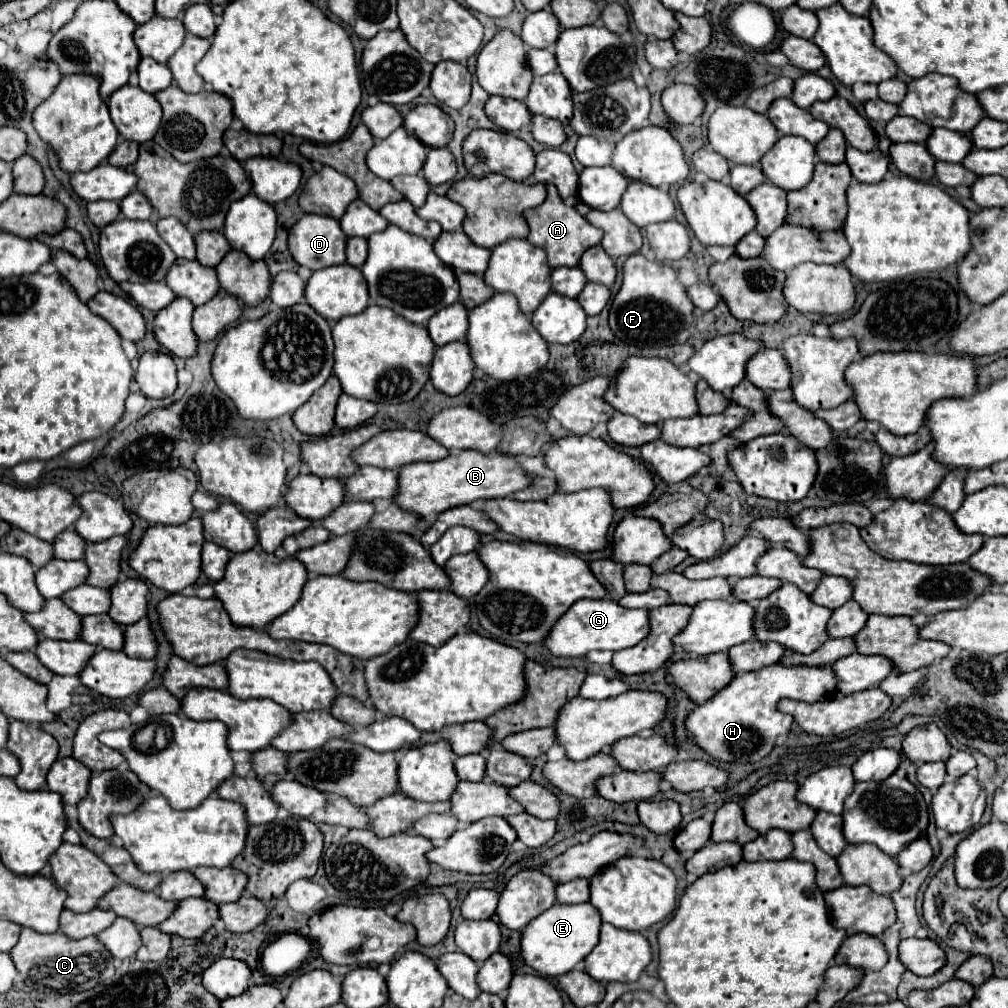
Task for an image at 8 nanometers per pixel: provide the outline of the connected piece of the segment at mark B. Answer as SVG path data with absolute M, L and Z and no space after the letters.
M466 450L450 454L438 462L416 462L402 466L398 470L398 492L394 502L408 512L414 512L420 518L430 514L440 514L454 506L464 506L476 500L502 498L510 496L530 484L528 472L524 472L512 456L506 454L480 454L476 450Z

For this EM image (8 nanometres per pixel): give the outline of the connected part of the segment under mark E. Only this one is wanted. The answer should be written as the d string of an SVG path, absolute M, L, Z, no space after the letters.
M590 902L584 904L554 904L550 910L534 918L522 932L522 956L528 966L532 966L540 976L560 976L570 970L574 970L588 954L590 950L598 944L598 934L600 934L600 924L602 918L598 918L598 910L590 906Z

